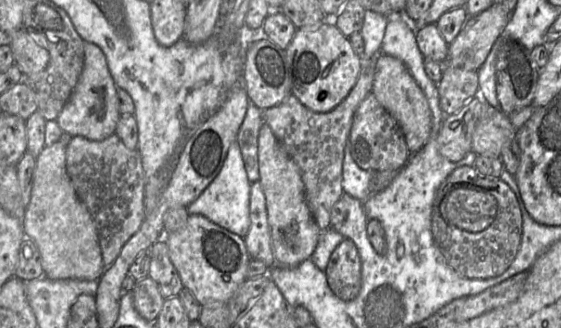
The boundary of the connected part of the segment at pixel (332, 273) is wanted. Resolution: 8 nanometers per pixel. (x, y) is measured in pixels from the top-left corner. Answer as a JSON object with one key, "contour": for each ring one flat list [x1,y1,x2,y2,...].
{"contour":[[344,238,335,248,324,273,336,297,351,301,358,296,362,286,362,263,351,239]]}

